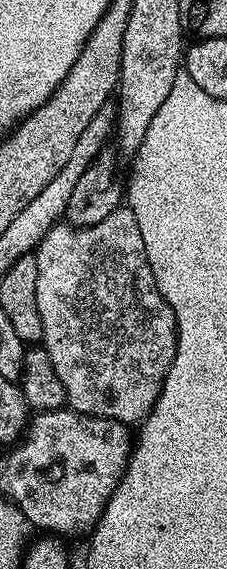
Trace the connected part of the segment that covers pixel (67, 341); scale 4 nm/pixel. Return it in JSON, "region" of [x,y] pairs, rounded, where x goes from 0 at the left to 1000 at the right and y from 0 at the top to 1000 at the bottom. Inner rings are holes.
{"region":[[[529,360],[458,388],[401,399],[317,399],[286,388],[260,388],[198,417],[167,425],[145,443],[159,452],[159,543],[176,543],[176,571],[194,571],[181,608],[220,629],[247,663],[264,663],[264,677],[282,677],[291,707],[304,721],[348,722],[374,729],[454,729],[463,736],[507,736],[559,747],[621,745],[687,712],[696,692],[714,689],[714,671],[767,633],[784,573],[775,557],[696,511],[687,487],[670,487],[670,473],[652,466],[652,445],[634,445],[634,417],[617,417],[617,395],[599,395],[599,381],[568,360]]]}

